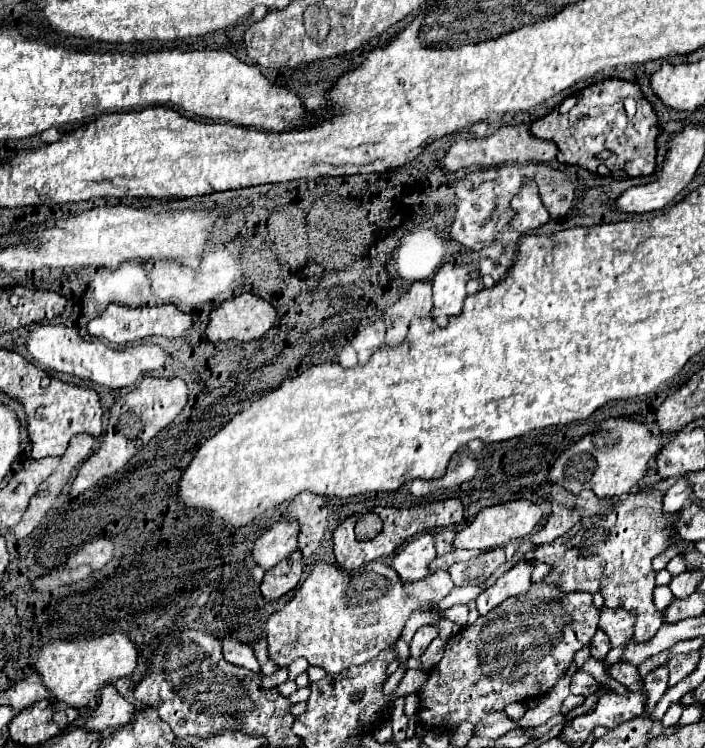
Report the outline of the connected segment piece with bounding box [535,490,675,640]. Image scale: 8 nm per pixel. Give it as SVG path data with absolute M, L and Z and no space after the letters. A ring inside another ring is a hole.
M635 492L625 494L619 498L619 506L609 510L607 514L583 518L577 522L563 538L557 538L551 544L543 544L535 550L535 560L545 562L551 566L551 572L545 576L547 584L557 584L563 590L581 590L581 592L599 592L605 598L605 606L609 608L623 608L635 610L635 640L651 638L659 626L663 624L663 614L657 612L653 602L653 589L656 586L656 571L652 568L653 558L657 558L663 550L673 544L675 528L673 528L673 514L661 512L661 492Z

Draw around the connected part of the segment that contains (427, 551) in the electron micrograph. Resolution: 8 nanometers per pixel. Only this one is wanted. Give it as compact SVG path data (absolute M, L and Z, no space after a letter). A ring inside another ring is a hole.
M423 534L413 538L409 544L401 548L401 552L393 558L393 570L397 572L399 580L405 584L417 582L429 574L429 562L435 558L435 544L431 534Z

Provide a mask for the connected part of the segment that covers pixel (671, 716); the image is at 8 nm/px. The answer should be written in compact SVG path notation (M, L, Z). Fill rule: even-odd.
M671 704L669 710L667 710L667 714L663 716L661 724L663 726L675 726L679 722L679 718L681 718L681 712L683 712L683 708L679 704Z

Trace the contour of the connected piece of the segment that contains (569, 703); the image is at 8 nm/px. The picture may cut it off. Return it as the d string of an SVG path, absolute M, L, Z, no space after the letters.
M567 696L565 698L565 702L561 704L561 710L559 710L559 714L563 714L563 716L567 716L575 706L581 706L581 704L585 704L585 698L581 698L581 696Z

